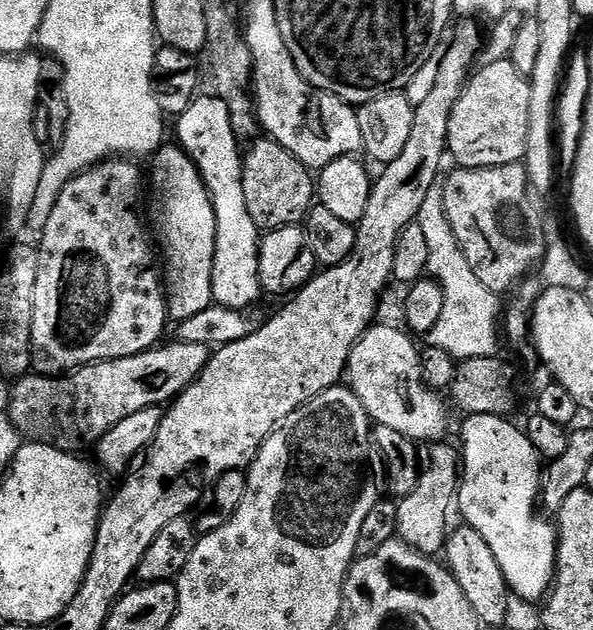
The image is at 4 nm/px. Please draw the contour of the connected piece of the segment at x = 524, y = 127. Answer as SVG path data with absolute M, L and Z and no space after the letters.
M511 59L481 67L469 79L448 119L447 151L462 168L493 168L523 161L528 145L530 122L529 77L512 64Z

